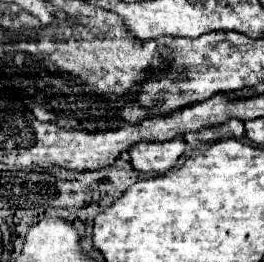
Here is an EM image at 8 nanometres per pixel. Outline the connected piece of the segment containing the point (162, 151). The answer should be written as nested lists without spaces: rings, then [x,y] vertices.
[[[175,138],[169,142],[141,142],[131,148],[131,164],[139,172],[165,172],[171,170],[185,150],[185,140]]]

